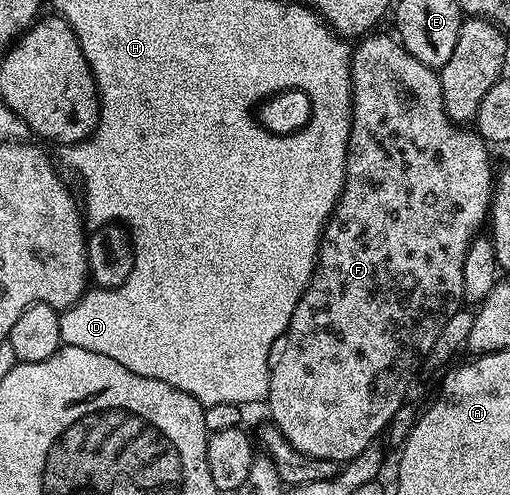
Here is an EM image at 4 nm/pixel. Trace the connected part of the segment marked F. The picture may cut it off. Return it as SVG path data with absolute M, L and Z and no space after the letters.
M370 34L365 38L359 39L353 45L352 55L350 57L350 73L352 74L352 126L350 127L350 141L348 142L349 154L346 155L346 184L342 187L342 193L338 199L338 205L334 208L330 220L326 223L326 229L322 231L322 243L318 246L318 262L314 266L314 277L310 279L310 285L304 290L304 294L300 298L300 302L296 306L296 310L292 314L292 322L286 327L286 333L280 338L276 338L276 342L270 348L270 357L268 358L268 366L270 367L270 395L268 397L268 405L270 404L269 419L280 430L280 434L284 434L284 438L288 438L288 442L297 452L303 452L305 456L312 458L324 458L325 460L336 460L345 462L356 458L356 454L360 454L364 449L371 447L375 443L374 440L386 427L390 424L390 419L394 415L401 413L404 408L402 399L406 396L406 387L410 384L410 379L414 376L414 371L425 361L426 355L432 350L432 342L436 342L436 337L439 336L440 330L444 330L444 322L448 322L448 318L452 318L452 314L459 312L463 307L464 297L464 262L466 255L470 253L470 246L474 243L478 232L483 231L484 225L488 220L490 211L490 194L492 191L492 168L490 172L490 152L487 141L483 140L478 135L477 131L468 130L469 127L459 126L455 121L451 120L444 106L444 98L442 97L442 78L435 69L424 66L424 62L420 62L416 58L412 58L412 54L408 54L408 50L403 48L401 43L393 35L378 36L379 34Z

